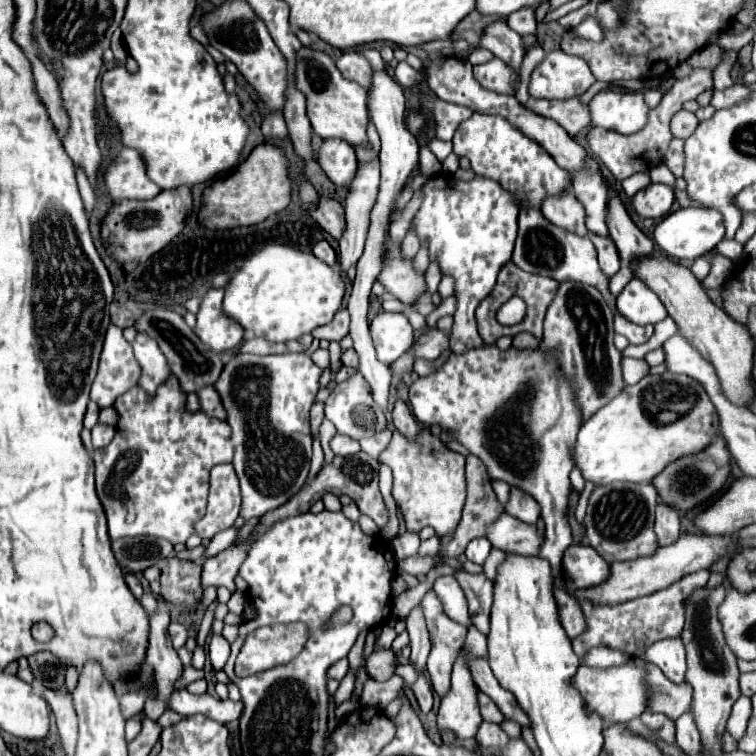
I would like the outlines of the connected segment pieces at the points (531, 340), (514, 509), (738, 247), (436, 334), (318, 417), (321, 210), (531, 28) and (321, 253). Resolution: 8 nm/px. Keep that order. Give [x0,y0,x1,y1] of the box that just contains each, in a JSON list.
[[514,332,538,348],[506,488,540,526],[716,240,742,260],[414,328,450,360],[310,402,324,436],[310,198,346,238],[508,8,536,36],[314,240,336,266]]

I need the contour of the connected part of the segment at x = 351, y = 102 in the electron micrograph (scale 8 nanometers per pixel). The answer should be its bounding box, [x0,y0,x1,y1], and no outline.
[296,48,368,148]

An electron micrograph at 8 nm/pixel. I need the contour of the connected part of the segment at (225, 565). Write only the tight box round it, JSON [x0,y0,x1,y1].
[202,536,252,592]

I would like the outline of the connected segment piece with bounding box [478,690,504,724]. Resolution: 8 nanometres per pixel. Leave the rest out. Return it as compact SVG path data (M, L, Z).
M478 690L478 704L480 704L480 714L484 720L496 722L496 724L500 724L504 720L504 714L498 710L498 706L488 696L484 696L480 690Z

